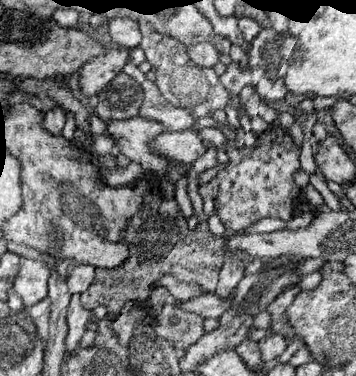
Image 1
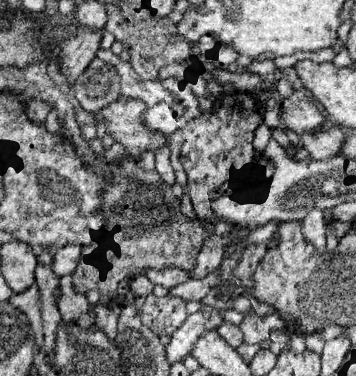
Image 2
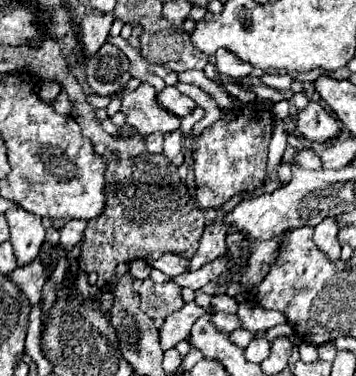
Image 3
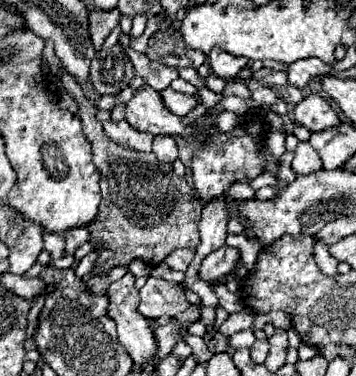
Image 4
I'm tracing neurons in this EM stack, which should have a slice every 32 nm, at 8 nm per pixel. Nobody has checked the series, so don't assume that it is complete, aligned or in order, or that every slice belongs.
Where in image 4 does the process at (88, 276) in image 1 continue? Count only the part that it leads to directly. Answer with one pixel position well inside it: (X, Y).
(76, 238)

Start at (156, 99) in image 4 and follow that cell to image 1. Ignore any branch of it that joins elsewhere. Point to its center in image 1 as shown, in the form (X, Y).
(131, 135)

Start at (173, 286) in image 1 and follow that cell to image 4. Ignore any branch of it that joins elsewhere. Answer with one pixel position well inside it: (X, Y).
(178, 260)

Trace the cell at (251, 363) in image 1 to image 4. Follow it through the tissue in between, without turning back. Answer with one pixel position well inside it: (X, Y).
(235, 322)

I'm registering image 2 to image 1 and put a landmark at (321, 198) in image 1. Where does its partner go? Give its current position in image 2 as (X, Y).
(284, 154)

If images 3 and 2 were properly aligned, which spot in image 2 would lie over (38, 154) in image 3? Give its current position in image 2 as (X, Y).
(33, 178)

